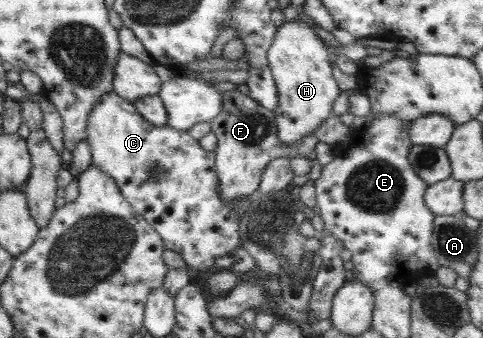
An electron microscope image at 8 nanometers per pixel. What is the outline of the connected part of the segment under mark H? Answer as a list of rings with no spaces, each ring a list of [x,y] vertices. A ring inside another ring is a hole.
[[[285,20],[276,33],[267,53],[268,64],[275,80],[279,102],[275,106],[277,137],[283,145],[293,145],[317,131],[317,127],[331,116],[333,101],[342,92],[331,73],[333,60],[326,44],[305,21]]]

